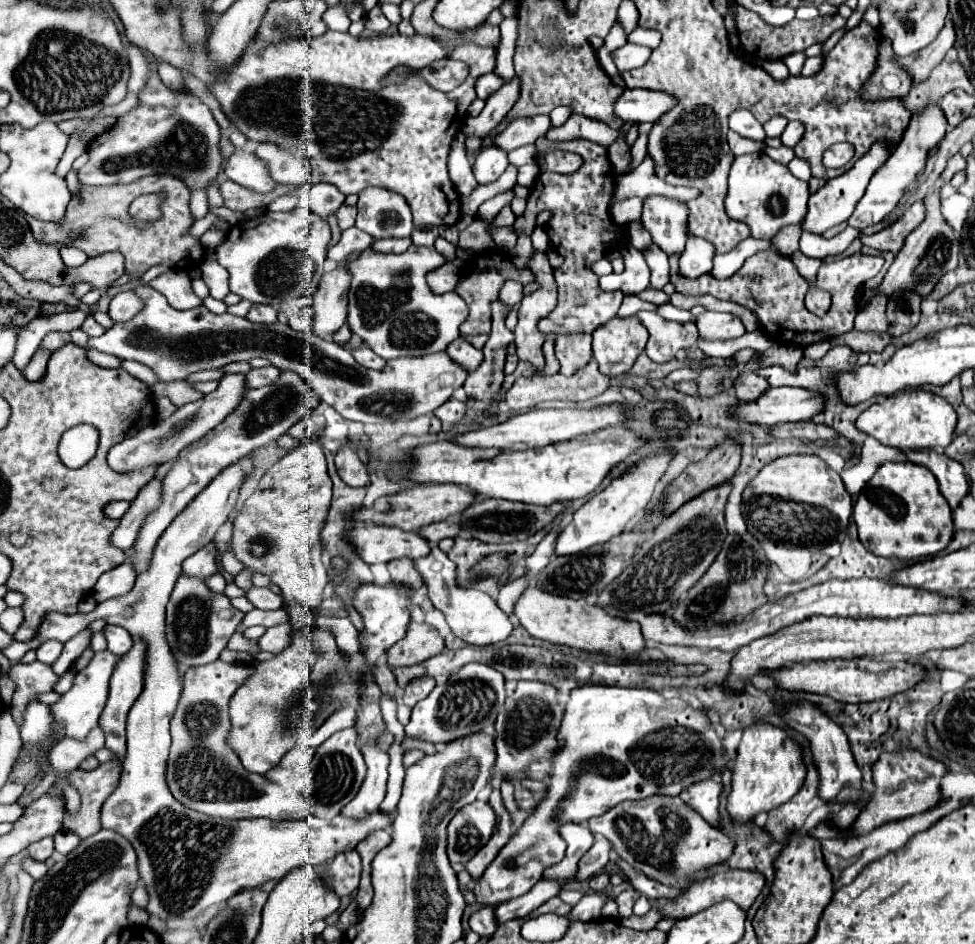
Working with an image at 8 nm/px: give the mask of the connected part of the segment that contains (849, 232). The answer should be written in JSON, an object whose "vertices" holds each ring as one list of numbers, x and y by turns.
{"vertices":[[846,227,836,237,824,239,822,235,816,235,816,233,810,233,810,231,802,231,800,251,804,255,808,255,808,257,818,257,818,259,824,259,824,257,830,257,830,255,838,255,852,243,854,237,858,237,858,233,860,231,854,231,854,227]]}

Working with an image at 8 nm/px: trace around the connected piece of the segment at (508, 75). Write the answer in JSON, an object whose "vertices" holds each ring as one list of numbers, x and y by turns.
{"vertices":[[498,49,494,73,500,75,504,83,508,83,514,77,514,65,512,65,512,51,510,49]]}

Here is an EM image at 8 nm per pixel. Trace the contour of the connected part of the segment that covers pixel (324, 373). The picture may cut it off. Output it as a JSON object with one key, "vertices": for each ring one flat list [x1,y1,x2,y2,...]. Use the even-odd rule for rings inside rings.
{"vertices":[[138,285,134,293,144,301,144,309,130,321,116,323,102,337,88,339,84,349,96,349,120,359,132,359,148,365,164,383,186,379,190,373,202,369,220,369,234,361,264,357,278,369,298,373,314,395,334,407,344,419,360,423,388,423,432,413,450,399,452,391,458,389,468,375,446,353,398,357,388,361,382,371,374,371,356,363,350,351,336,343,314,339,314,335,298,333,282,323,258,325,230,313,214,315,204,305,178,311,170,307,166,297,150,285],[186,339,188,349,182,347]]}

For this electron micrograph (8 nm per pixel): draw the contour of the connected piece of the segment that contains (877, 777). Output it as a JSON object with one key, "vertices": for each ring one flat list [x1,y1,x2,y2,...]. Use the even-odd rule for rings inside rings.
{"vertices":[[906,749,900,753,882,753,882,757,874,763,872,771,876,785,872,801,862,809,848,835,866,835,868,831,888,821,924,813,940,801,940,779,946,775,946,765,924,753,918,753,914,749]]}

